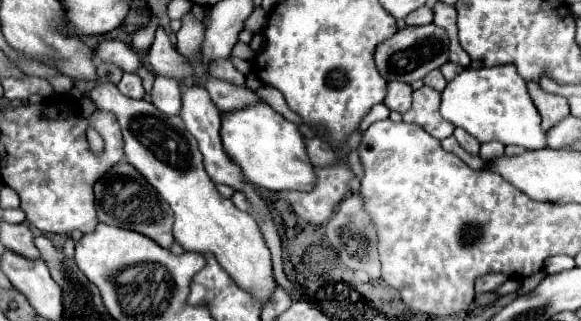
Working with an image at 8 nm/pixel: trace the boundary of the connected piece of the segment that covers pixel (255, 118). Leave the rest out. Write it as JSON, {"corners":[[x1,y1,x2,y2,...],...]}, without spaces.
{"corners":[[268,103,248,105,236,111,228,111,222,117,222,147,226,155,240,165,248,183,270,189,270,191,308,191,316,185,314,167,308,165,308,155,304,153,304,139,298,127,276,113]]}

